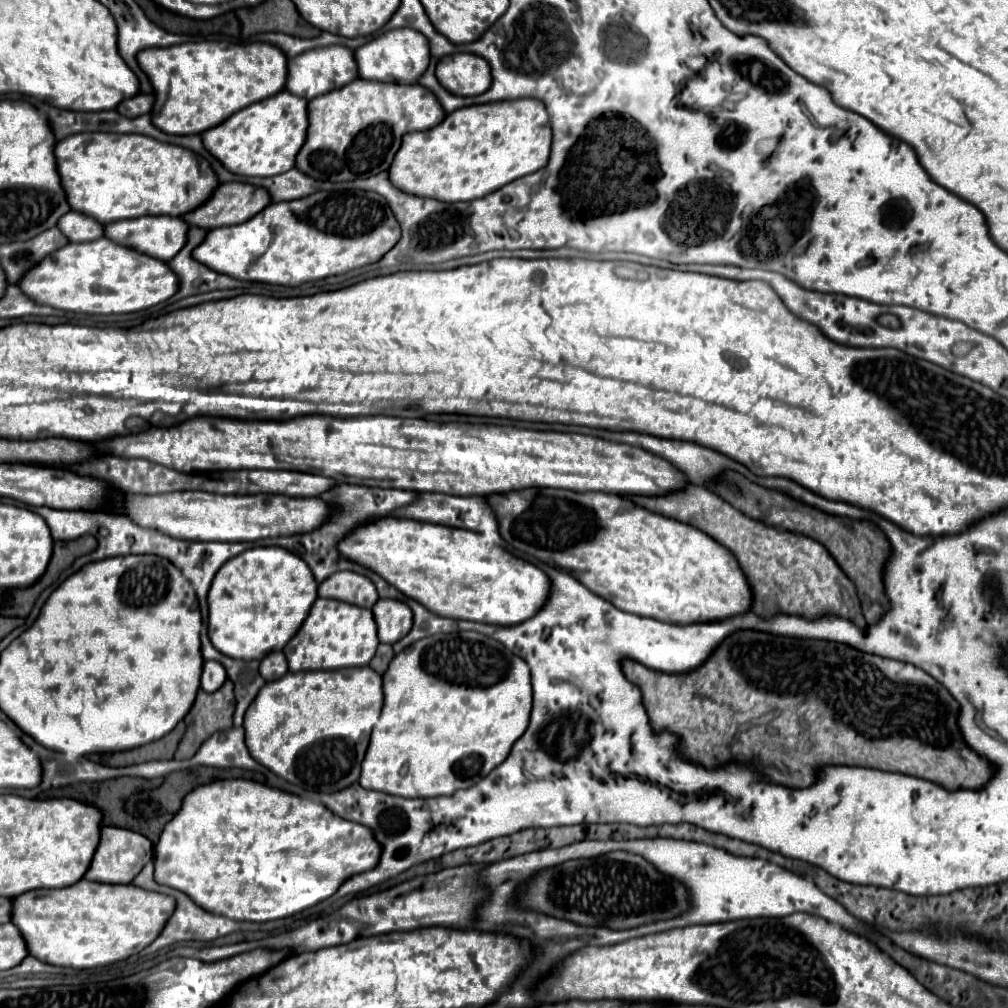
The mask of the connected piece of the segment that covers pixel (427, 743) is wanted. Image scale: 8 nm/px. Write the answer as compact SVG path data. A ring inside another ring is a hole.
M450 632L450 634L434 634L428 638L422 638L402 650L400 654L394 656L390 662L388 670L382 676L382 712L378 722L374 724L374 730L370 735L370 742L366 750L364 762L362 762L362 774L360 774L360 786L364 788L374 788L378 792L390 792L394 796L404 796L404 798L434 798L434 796L450 796L456 790L470 788L478 784L484 776L488 776L498 764L506 760L510 754L512 744L526 732L528 720L530 720L530 710L532 710L532 686L530 686L530 668L528 664L522 662L520 656L504 648L500 642L496 642L490 636L478 634L478 632Z

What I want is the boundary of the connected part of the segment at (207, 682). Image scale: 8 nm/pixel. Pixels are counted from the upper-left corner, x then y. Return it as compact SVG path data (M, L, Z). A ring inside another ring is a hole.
M216 660L204 662L204 670L202 670L202 690L216 692L224 682L226 682L226 670L224 670L224 666L220 662L216 662Z

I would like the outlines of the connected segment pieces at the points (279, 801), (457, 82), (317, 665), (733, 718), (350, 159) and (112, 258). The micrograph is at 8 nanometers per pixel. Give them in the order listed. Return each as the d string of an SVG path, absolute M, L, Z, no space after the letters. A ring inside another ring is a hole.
M216 780L198 786L184 798L184 806L168 822L154 848L154 878L158 884L178 888L198 906L232 920L268 922L302 912L330 898L344 880L374 868L382 846L370 828L344 820L324 804L270 788L254 780Z
M456 52L440 58L436 66L440 84L458 96L478 96L492 84L490 64L476 54Z
M318 598L302 622L296 636L284 646L284 654L292 672L300 670L334 670L334 668L350 668L350 666L368 666L378 648L376 622L372 610L330 600Z
M740 630L740 632L734 632L730 638L726 638L714 650L714 654L706 660L706 664L702 664L694 672L670 676L664 672L648 670L638 662L626 660L624 674L632 684L636 684L642 690L644 708L648 712L652 728L654 730L670 730L670 732L678 734L682 738L682 754L688 756L692 762L700 762L704 766L718 766L718 764L726 764L730 760L758 760L760 770L766 774L764 776L766 780L770 780L774 784L788 786L788 788L810 786L816 780L818 768L822 768L826 764L866 766L866 768L880 768L886 772L902 772L908 776L930 780L946 790L960 790L960 788L978 790L992 776L992 766L982 756L978 756L972 748L968 748L964 744L964 738L962 738L962 734L958 730L958 722L956 722L958 702L952 698L952 694L944 686L940 686L930 674L926 674L924 670L920 670L912 664L892 662L888 658L876 658L872 654L860 654L858 650L852 650L850 646L840 646L840 644L830 646L828 642L800 642L794 638L780 638L780 636L772 636L772 634L764 634L764 632L754 632L754 630L742 632Z
M356 78L342 88L322 94L308 104L308 138L296 156L296 168L316 180L344 182L356 178L368 178L380 174L392 166L392 160L402 144L402 136L408 132L428 130L446 118L436 96L420 84L384 84L376 80Z
M108 238L82 244L70 242L28 270L18 284L38 304L84 314L140 312L166 302L180 288L178 276L164 260L140 254Z

